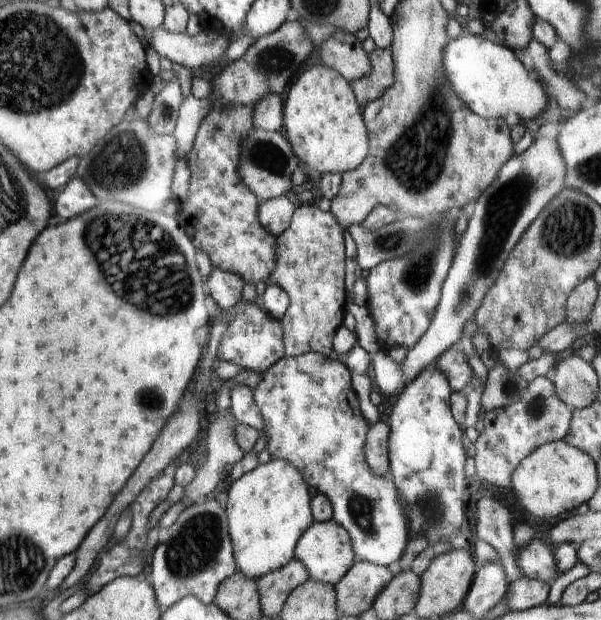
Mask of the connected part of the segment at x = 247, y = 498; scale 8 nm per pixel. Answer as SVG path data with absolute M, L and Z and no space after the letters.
M271 459L266 465L258 464L255 469L235 481L227 491L228 501L225 508L228 527L233 545L235 564L245 576L258 581L267 573L283 568L292 561L300 536L314 523L311 512L311 497L303 475L283 459Z

